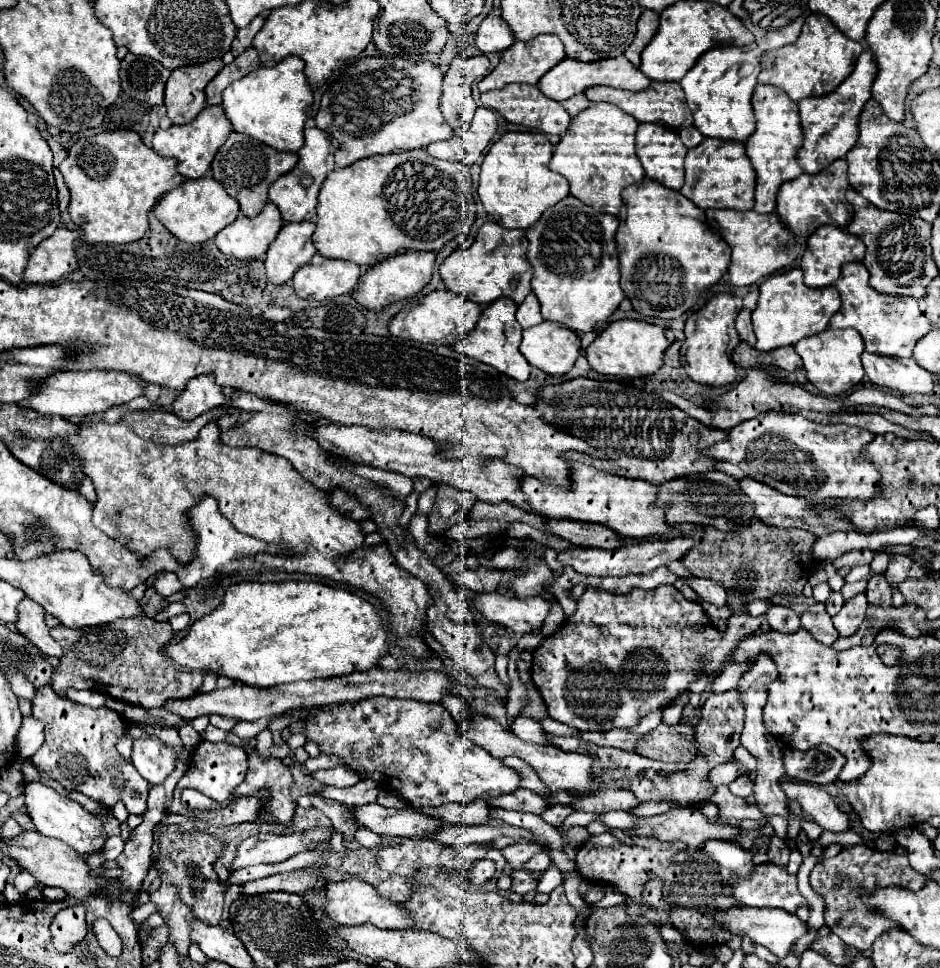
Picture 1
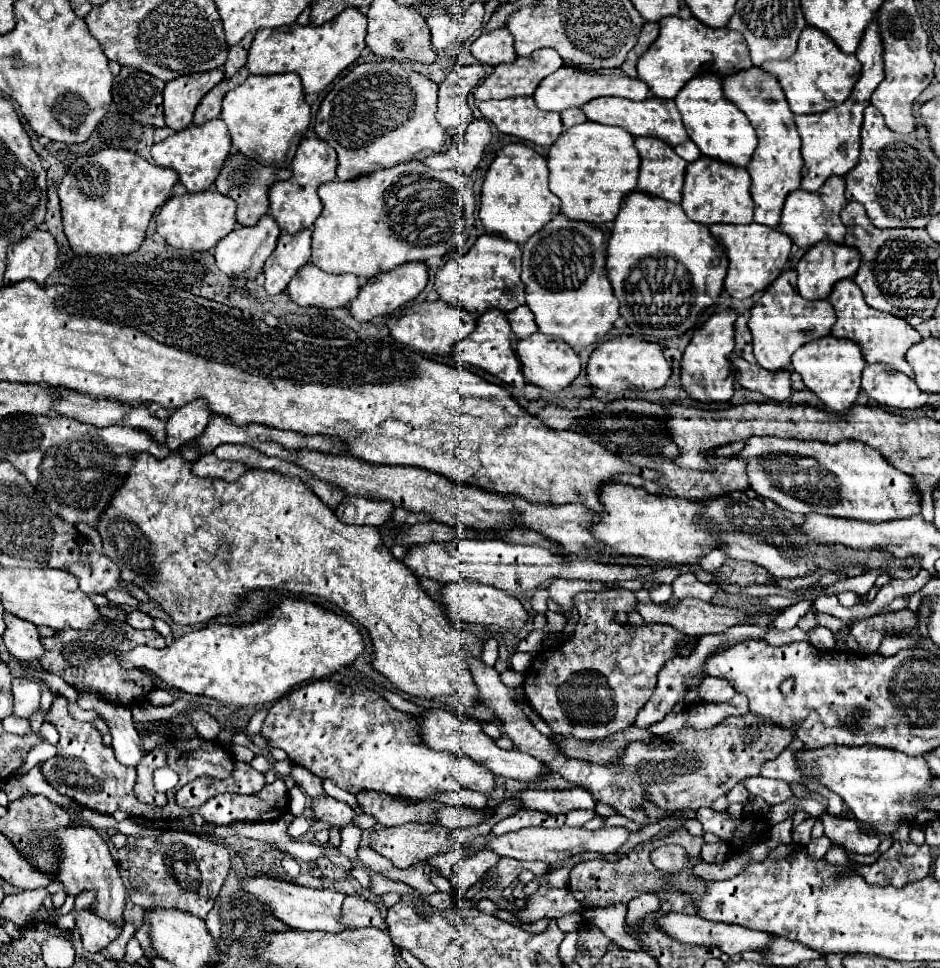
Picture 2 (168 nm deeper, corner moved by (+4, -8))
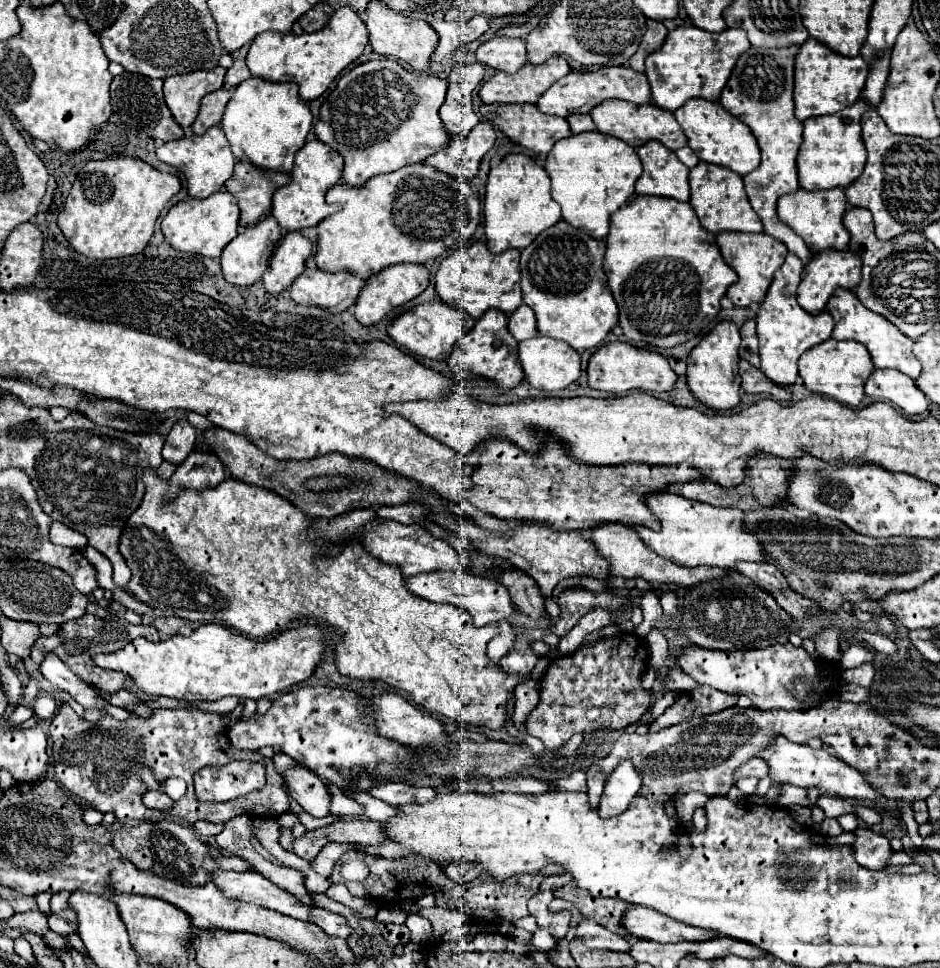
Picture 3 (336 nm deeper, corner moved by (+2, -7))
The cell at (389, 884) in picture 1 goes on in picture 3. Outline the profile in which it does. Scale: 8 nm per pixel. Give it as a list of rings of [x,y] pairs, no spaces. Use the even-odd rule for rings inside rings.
[[[314,908],[314,918],[310,918],[310,922],[314,922],[316,926],[320,926],[330,936],[348,938],[352,934],[352,928],[346,924],[346,920],[340,914],[328,912],[324,908]]]

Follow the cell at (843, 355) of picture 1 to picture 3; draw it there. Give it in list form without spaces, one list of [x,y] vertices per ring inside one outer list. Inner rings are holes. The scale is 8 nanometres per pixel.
[[[830,338],[806,350],[798,360],[798,370],[804,380],[804,386],[810,392],[824,394],[846,406],[856,408],[864,398],[864,384],[866,378],[874,372],[874,364],[870,362],[870,354],[866,354],[866,348],[858,346],[858,342],[834,342]]]

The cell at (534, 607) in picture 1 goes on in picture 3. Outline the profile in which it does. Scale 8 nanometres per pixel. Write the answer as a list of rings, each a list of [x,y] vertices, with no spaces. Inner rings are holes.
[[[438,570],[434,574],[416,574],[414,578],[404,580],[404,584],[410,592],[414,592],[416,596],[422,596],[424,600],[438,602],[438,604],[448,602],[448,604],[464,608],[474,618],[476,626],[484,626],[484,624],[490,624],[490,622],[500,622],[504,618],[510,618],[510,614],[514,612],[514,606],[510,602],[510,594],[500,582],[486,580],[486,578],[480,578],[480,576],[472,576],[468,572],[466,574],[450,574],[446,570],[444,572]]]

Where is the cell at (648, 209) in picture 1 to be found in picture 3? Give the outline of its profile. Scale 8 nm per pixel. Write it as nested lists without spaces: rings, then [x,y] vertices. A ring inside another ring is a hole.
[[[632,196],[612,216],[610,234],[606,236],[604,272],[620,310],[624,336],[636,344],[654,348],[674,348],[704,332],[716,320],[726,290],[738,282],[738,274],[730,270],[716,246],[716,236],[700,226],[694,208],[688,202],[658,196]]]

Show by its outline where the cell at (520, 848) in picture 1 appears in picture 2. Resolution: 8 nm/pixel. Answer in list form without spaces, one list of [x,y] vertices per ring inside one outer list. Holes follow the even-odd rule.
[[[482,851],[478,855],[472,855],[458,861],[452,868],[452,875],[449,878],[450,883],[454,885],[453,894],[457,897],[464,897],[468,887],[476,883],[488,869],[492,869],[500,857],[492,851]]]

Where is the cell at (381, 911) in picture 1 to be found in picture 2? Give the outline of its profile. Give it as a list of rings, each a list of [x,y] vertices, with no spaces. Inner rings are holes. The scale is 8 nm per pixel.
[[[246,877],[246,879],[242,879],[242,887],[248,893],[256,895],[260,901],[268,903],[274,911],[274,917],[278,917],[292,929],[326,931],[326,933],[340,933],[340,931],[348,929],[342,921],[342,903],[344,903],[346,895],[340,891],[312,889],[312,887],[296,885],[296,883],[274,881],[270,877]]]

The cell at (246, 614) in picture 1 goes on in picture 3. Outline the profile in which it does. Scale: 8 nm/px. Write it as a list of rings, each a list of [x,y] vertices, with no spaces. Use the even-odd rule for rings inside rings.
[[[204,624],[190,636],[174,634],[162,642],[138,638],[118,652],[96,654],[92,660],[100,668],[128,674],[142,692],[154,696],[188,702],[216,702],[226,696],[258,700],[262,696],[272,698],[272,694],[280,694],[308,680],[322,660],[324,640],[326,636],[318,626],[298,626],[278,634],[274,640],[258,642],[232,634],[224,626]]]

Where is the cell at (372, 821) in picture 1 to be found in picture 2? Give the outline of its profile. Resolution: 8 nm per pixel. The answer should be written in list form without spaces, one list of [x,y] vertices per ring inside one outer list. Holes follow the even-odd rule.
[[[324,797],[322,801],[312,803],[312,809],[314,809],[314,817],[320,819],[320,821],[326,821],[326,823],[332,823],[332,825],[338,825],[338,827],[356,825],[354,823],[354,819],[356,819],[354,809],[348,807],[342,801],[332,799],[332,797]]]

